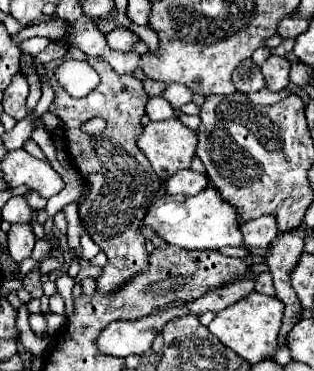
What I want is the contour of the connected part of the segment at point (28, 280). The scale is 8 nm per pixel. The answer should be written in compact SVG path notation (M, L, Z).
M38 269L30 271L26 277L24 277L24 289L32 295L32 297L42 297L42 283L40 283L40 273Z

